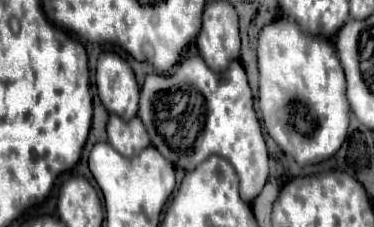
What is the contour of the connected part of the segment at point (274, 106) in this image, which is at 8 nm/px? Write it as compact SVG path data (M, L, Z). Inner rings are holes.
M276 18L262 30L262 38L258 40L258 68L262 120L282 152L292 156L300 166L320 164L334 156L346 138L350 120L344 70L334 46L328 40L302 34L290 18Z

